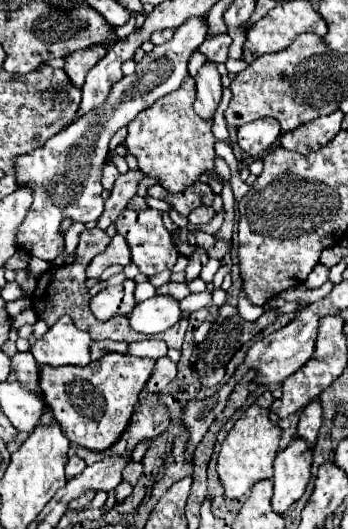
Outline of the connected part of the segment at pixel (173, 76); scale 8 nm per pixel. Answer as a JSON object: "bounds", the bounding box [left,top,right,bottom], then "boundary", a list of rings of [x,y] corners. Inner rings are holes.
{"bounds":[16,17,206,261],"boundary":[[[204,17],[188,19],[184,25],[180,25],[174,33],[174,37],[154,47],[150,53],[144,55],[144,59],[136,65],[136,73],[124,77],[120,83],[116,83],[110,91],[110,97],[106,103],[76,123],[62,129],[58,135],[50,137],[44,147],[30,151],[26,155],[20,155],[16,159],[16,173],[18,173],[18,185],[32,185],[34,187],[34,203],[22,223],[18,227],[16,243],[20,249],[24,249],[30,255],[36,255],[44,261],[54,261],[62,249],[64,239],[58,235],[60,221],[64,217],[70,217],[74,221],[96,221],[102,215],[104,199],[102,199],[102,165],[108,159],[108,143],[114,137],[114,133],[128,125],[140,111],[150,107],[156,99],[164,97],[166,93],[172,93],[178,89],[188,75],[188,59],[198,49],[198,45],[206,37],[206,25]]]}

